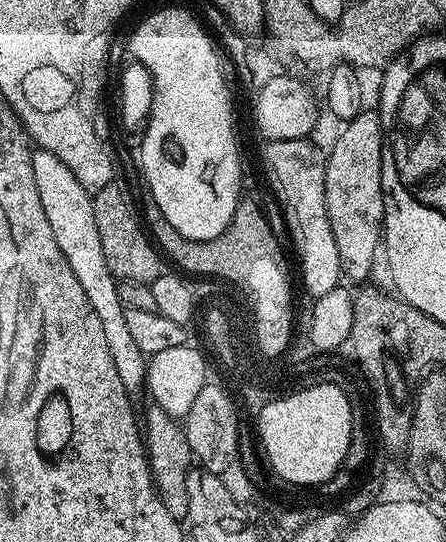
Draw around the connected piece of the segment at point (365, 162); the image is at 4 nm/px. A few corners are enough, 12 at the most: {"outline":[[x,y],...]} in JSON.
{"outline":[[362,110],[326,156],[343,277],[366,282],[384,236],[382,124]]}

